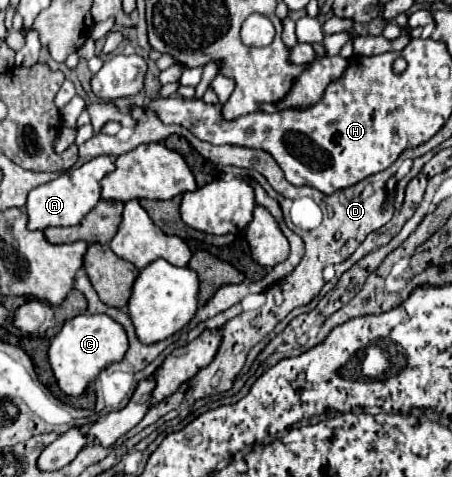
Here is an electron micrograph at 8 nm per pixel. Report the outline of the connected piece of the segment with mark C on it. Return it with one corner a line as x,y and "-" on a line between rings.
79,314
63,324
59,334
49,344
49,364
55,374
59,388
67,396
79,396
91,384
91,380
105,370
109,364
123,360
127,352
127,334
121,324
117,324
107,314

